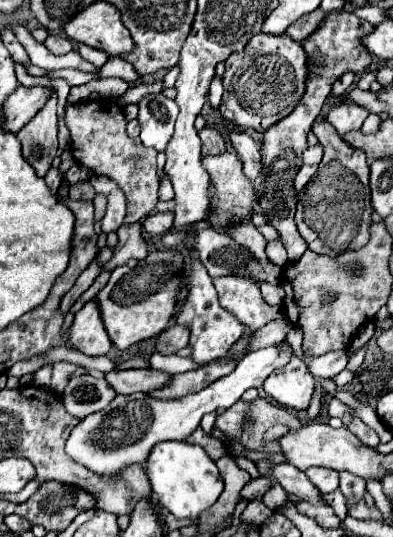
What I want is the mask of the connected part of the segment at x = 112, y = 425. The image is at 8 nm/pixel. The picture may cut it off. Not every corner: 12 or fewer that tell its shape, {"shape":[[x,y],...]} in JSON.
{"shape":[[270,345],[184,399],[116,395],[74,427],[66,453],[118,475],[160,441],[184,441],[284,367]]}

